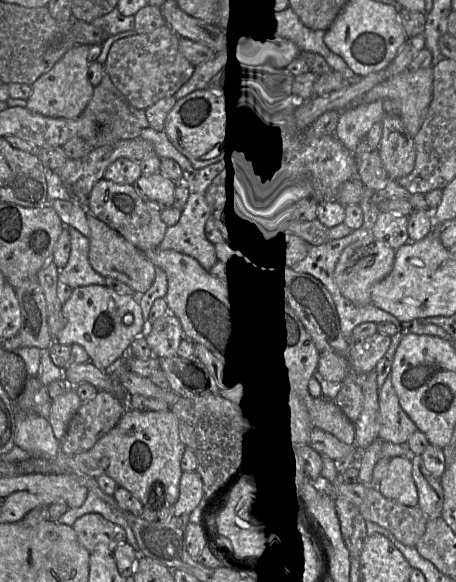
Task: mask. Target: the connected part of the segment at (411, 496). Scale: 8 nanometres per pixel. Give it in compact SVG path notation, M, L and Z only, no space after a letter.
M407 457L391 458L386 474L376 487L384 497L394 502L409 507L418 504L418 491L412 476L412 461Z

